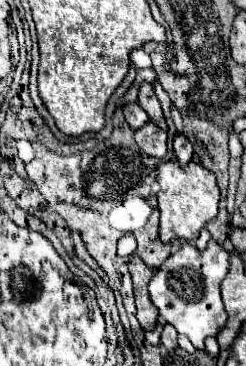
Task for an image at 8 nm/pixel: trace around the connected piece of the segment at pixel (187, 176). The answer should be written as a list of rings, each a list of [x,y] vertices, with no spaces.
[[[169,160],[157,166],[157,202],[159,202],[159,238],[169,244],[175,238],[181,240],[195,240],[199,236],[199,230],[217,216],[217,204],[219,204],[219,188],[215,184],[215,176],[201,168],[201,164],[191,162],[189,166],[181,168],[177,160]]]

